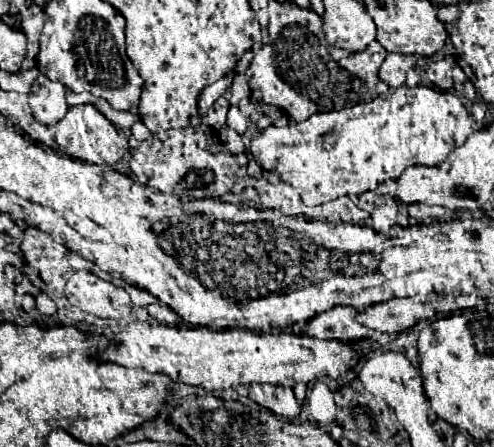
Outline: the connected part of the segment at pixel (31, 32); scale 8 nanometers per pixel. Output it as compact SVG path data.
M29 6L27 10L21 12L21 22L23 22L23 30L29 38L29 42L35 42L37 40L37 34L41 32L41 26L43 26L43 12L39 6Z

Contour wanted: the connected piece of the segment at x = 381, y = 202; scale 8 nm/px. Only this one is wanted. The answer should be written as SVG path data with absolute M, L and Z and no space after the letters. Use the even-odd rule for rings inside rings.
M379 196L375 210L371 214L371 226L379 232L387 230L389 226L395 224L395 216L397 216L397 202L395 198L389 196Z

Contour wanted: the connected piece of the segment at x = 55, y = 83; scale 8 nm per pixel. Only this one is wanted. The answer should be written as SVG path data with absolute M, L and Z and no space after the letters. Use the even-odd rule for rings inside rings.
M39 74L29 94L29 108L43 124L59 122L69 108L65 102L65 86L59 80L49 80Z

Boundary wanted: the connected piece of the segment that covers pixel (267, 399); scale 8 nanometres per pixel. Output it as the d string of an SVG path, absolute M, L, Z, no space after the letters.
M249 384L247 390L253 402L271 410L277 416L295 416L299 412L299 404L295 402L291 388L269 386L269 384Z

